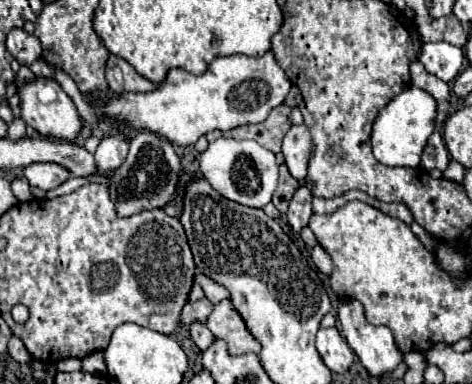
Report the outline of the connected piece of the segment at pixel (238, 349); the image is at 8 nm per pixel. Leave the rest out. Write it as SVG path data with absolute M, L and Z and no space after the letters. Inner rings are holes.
M223 299L221 303L215 305L211 317L207 319L207 327L211 329L211 333L215 337L223 339L229 345L231 355L261 351L259 341L255 337L251 337L243 317L239 317L239 313L235 311L235 307L231 305L229 299Z

